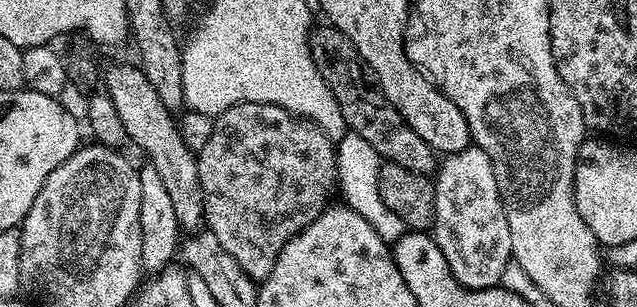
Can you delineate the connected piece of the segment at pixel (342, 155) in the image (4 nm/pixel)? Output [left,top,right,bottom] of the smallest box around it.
[336,131,407,242]

